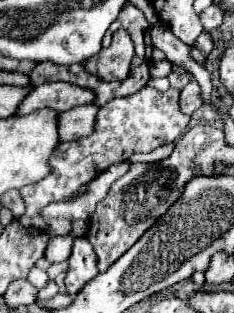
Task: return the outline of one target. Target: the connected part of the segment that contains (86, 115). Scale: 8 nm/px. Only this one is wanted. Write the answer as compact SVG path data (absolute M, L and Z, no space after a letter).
M80 105L76 109L64 111L58 117L58 129L62 141L76 141L80 137L88 137L94 131L94 121L98 117L98 105Z

